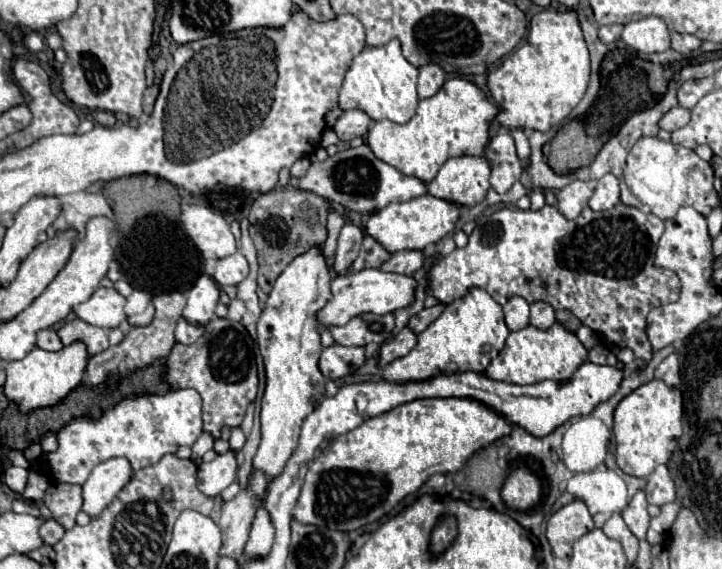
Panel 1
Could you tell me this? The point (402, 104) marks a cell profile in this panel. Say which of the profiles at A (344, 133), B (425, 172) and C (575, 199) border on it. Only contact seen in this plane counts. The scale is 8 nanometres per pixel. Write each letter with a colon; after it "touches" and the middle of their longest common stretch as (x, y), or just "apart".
A: touches (360, 110)
B: touches (399, 122)
C: apart

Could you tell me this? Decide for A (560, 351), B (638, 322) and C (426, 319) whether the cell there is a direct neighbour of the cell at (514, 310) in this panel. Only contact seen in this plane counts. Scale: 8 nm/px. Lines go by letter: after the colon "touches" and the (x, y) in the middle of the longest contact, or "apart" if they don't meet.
A: touches (520, 328)
B: touches (518, 296)
C: apart

